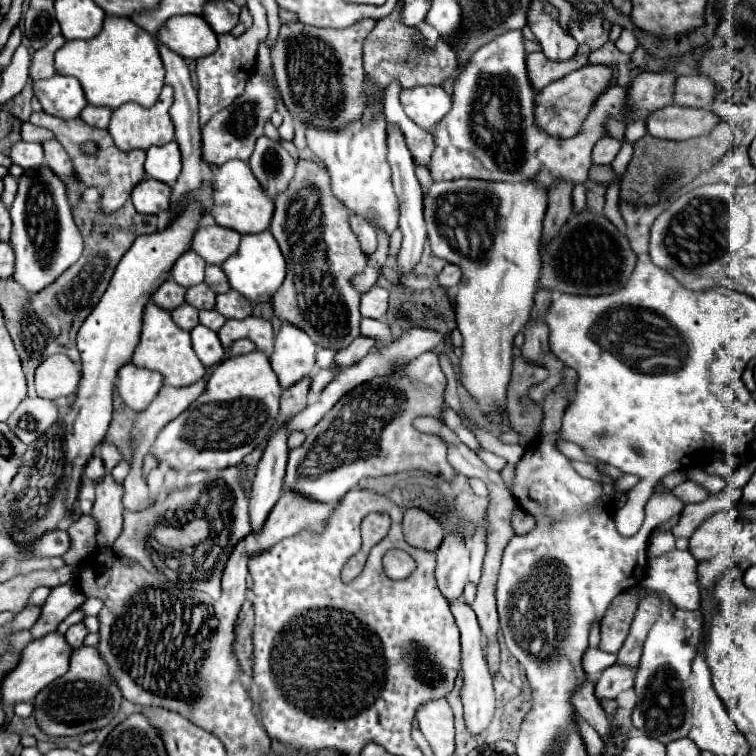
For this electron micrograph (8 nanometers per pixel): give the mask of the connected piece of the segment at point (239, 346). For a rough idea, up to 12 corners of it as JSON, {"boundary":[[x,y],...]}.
{"boundary":[[248,339],[232,343],[232,355],[252,353],[256,345]]}

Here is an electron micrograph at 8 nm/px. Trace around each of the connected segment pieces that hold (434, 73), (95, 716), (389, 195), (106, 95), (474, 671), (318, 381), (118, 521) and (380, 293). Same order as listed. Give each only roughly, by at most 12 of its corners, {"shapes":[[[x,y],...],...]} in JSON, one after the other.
{"shapes":[[[396,11],[364,41],[364,71],[386,89],[442,85],[456,53],[416,45]],[[96,647],[74,649],[68,673],[38,693],[50,737],[106,727],[122,693]],[[364,77],[370,121],[306,127],[344,205],[386,233],[400,205],[386,163],[378,87]],[[106,17],[56,51],[90,105],[150,107],[164,85],[154,37]],[[464,599],[452,603],[460,627],[460,697],[468,731],[476,735],[494,715],[492,675],[482,633]],[[320,369],[310,379],[310,391],[320,393],[336,371]],[[110,475],[96,485],[92,515],[98,545],[122,533],[122,485]],[[374,285],[362,295],[362,317],[382,319],[388,291]]]}

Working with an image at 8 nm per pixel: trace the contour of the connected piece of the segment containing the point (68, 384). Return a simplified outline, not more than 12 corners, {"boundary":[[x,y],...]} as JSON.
{"boundary":[[52,355],[36,369],[44,399],[76,393],[80,369],[68,355]]}

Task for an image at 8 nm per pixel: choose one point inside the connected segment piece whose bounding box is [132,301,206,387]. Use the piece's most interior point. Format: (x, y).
(164, 347)

